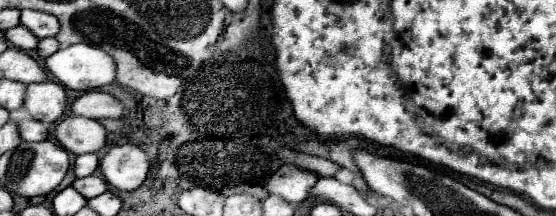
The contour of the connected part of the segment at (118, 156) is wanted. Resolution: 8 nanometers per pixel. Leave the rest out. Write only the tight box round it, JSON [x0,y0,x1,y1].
[100,144,150,190]

